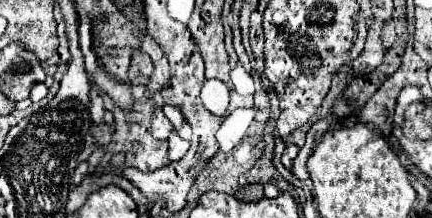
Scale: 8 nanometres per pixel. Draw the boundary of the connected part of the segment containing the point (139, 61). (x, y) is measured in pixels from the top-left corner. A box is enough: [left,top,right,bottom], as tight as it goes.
[129,51,153,85]

